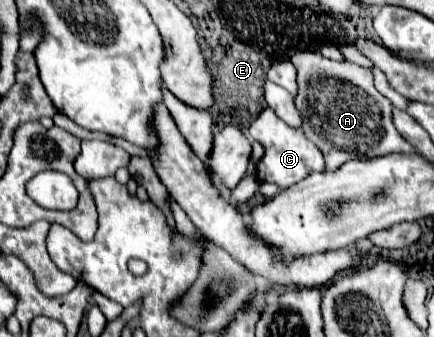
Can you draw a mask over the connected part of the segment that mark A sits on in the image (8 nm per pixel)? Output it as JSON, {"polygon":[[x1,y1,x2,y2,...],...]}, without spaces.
{"polygon":[[297,52,291,62,297,68,299,94,295,104,303,114,303,132,323,152,327,170,337,170,351,158,365,160,393,152,413,154,413,146,393,126,391,102,377,92,371,70,353,62,339,64,315,52]]}

